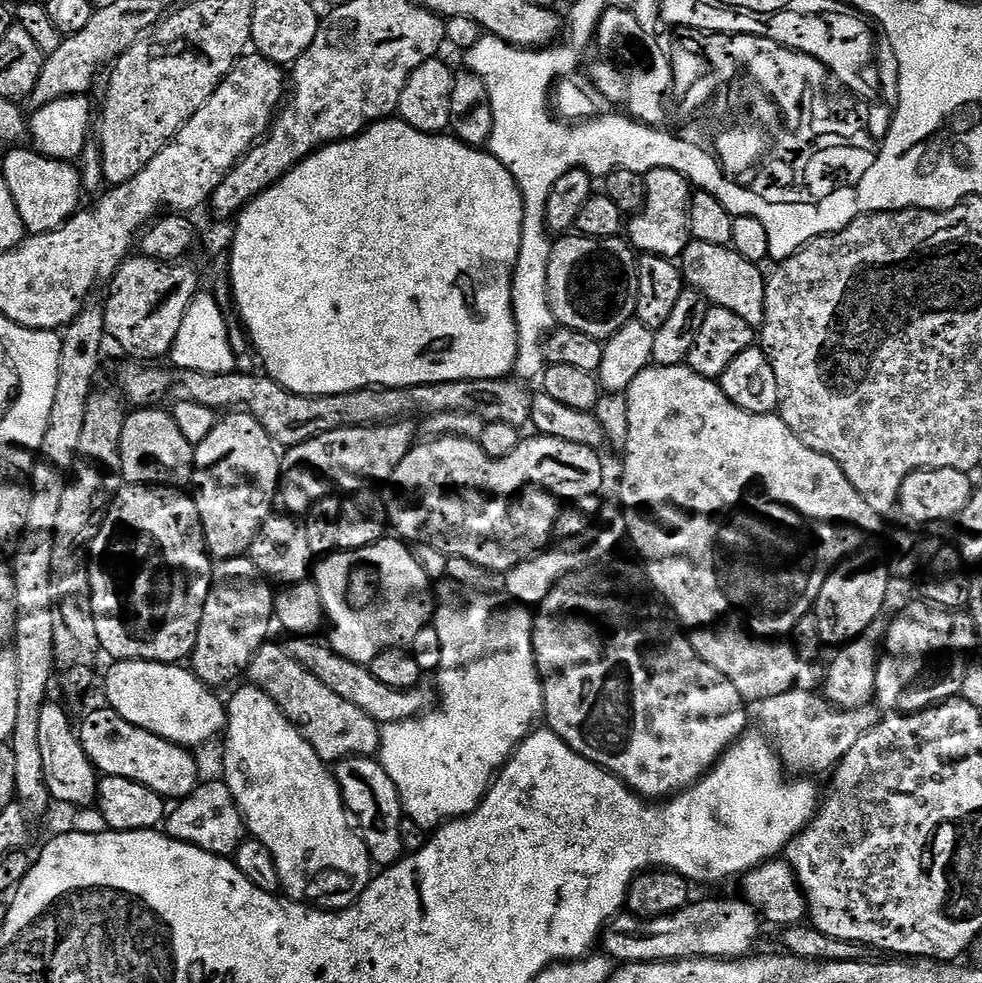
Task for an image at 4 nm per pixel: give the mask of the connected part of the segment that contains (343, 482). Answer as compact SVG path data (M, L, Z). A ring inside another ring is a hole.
M405 418L403 420L395 421L391 424L371 424L370 426L362 426L361 428L343 428L342 430L330 430L330 434L322 434L321 436L315 436L310 438L306 442L302 442L298 446L287 449L283 453L282 459L280 461L280 486L278 489L278 500L282 505L284 503L283 511L288 514L303 514L309 512L314 506L314 502L318 502L322 498L331 496L336 493L340 494L351 494L353 492L362 492L365 490L375 489L377 486L387 485L388 479L394 474L394 470L398 470L398 462L402 462L402 458L406 458L406 454L413 446L417 443L418 437L416 437L416 432L418 436L418 428L416 428L411 419Z

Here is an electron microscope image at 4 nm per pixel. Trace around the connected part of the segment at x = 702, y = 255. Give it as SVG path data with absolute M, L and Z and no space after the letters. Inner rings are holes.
M689 239L686 250L678 258L678 267L684 275L685 285L701 292L709 305L738 314L738 318L742 318L742 322L754 330L764 325L766 282L760 275L757 264L742 258L742 254L738 254L735 248L710 246L710 242Z

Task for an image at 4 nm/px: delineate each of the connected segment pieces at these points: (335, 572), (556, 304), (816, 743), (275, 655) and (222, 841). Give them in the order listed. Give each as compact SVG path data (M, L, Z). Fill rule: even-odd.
M385 538L376 544L359 548L353 552L341 552L337 550L323 557L315 565L314 583L318 586L318 594L322 594L322 606L324 607L327 624L326 633L328 632L328 637L326 637L327 643L333 652L337 652L342 658L346 658L355 664L371 665L372 660L378 658L378 654L382 654L387 648L403 648L411 645L412 639L418 634L418 630L429 627L430 621L434 616L434 588L430 583L429 576L426 570L419 564L413 549L399 538Z
M564 234L552 245L548 267L550 310L557 325L582 330L601 342L613 336L636 315L638 302L638 253L620 236L590 238Z
M796 687L786 694L776 694L774 698L759 701L758 708L760 720L764 723L763 735L776 749L781 764L792 774L831 773L840 760L850 754L854 744L878 723L875 707L842 712L825 700L823 695Z
M265 642L248 663L247 679L265 692L284 711L286 718L314 746L318 758L339 762L353 756L375 757L380 751L381 725L370 714L358 710L346 698L338 698L334 690L326 690L310 670L299 664L283 643Z
M216 778L207 784L196 785L189 796L175 805L176 808L167 813L162 825L164 835L172 840L186 842L190 846L198 846L215 856L235 857L238 846L246 839L246 825L240 807L234 802L227 784Z

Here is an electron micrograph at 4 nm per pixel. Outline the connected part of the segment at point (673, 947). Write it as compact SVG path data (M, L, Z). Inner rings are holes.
M700 900L689 902L681 912L659 916L654 920L639 920L631 914L621 914L604 929L602 948L613 961L624 964L659 964L661 960L738 960L753 951L760 936L757 909L746 900Z

